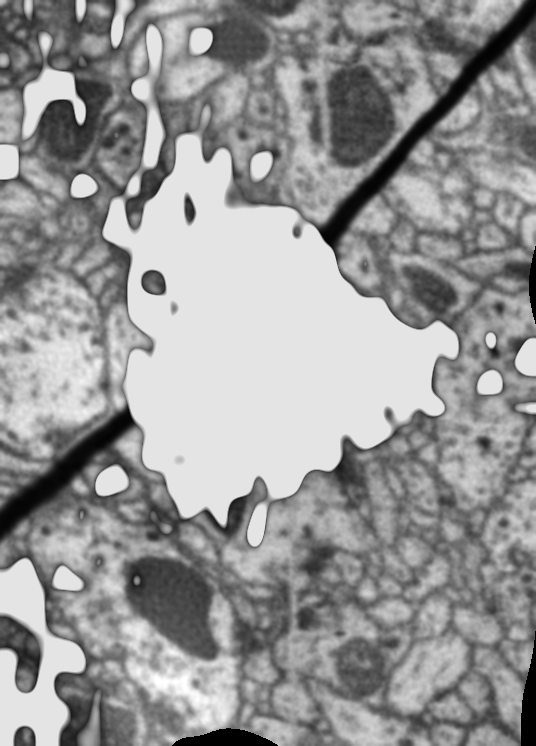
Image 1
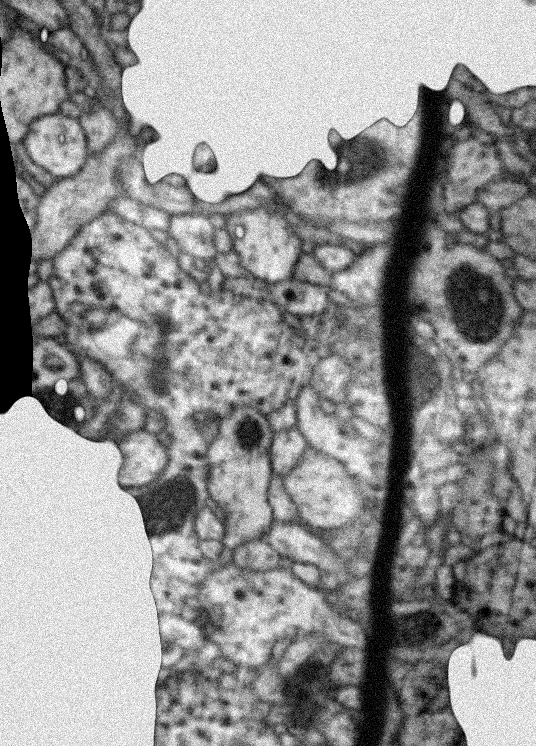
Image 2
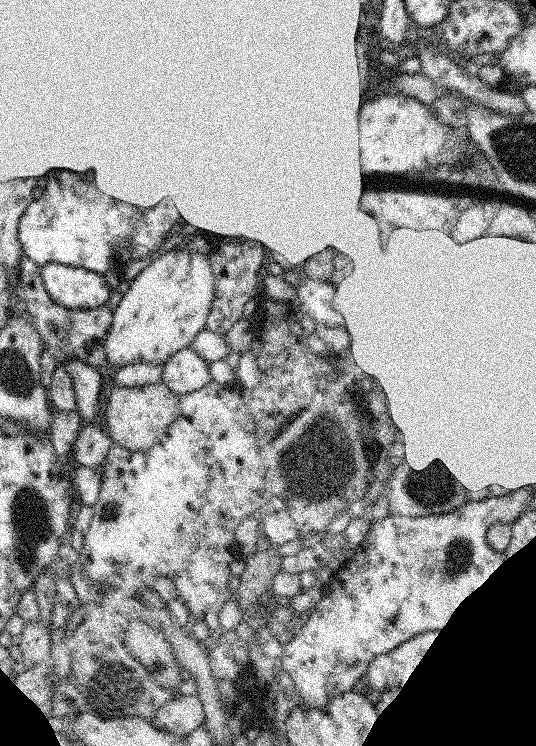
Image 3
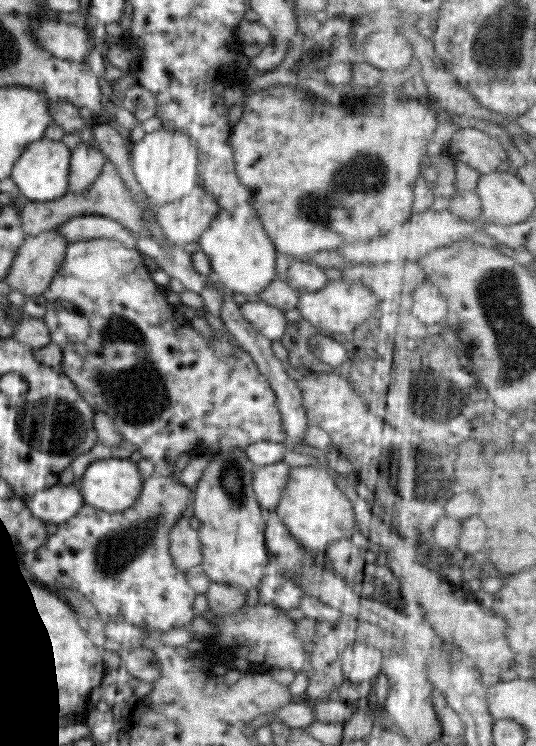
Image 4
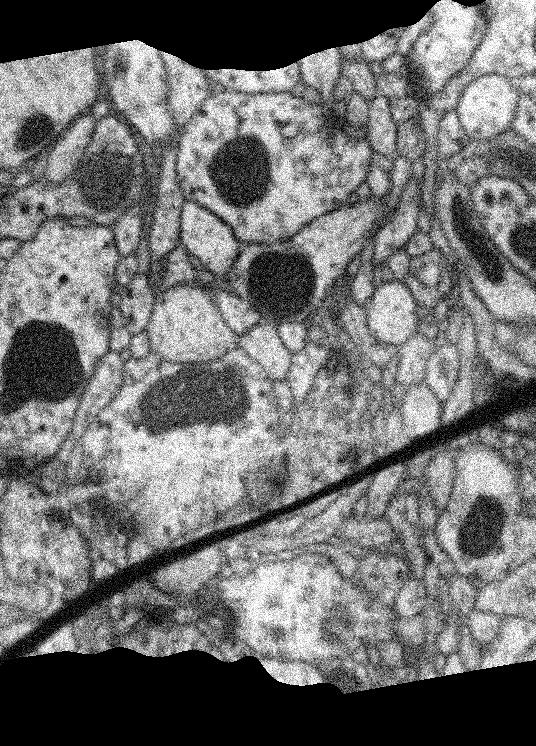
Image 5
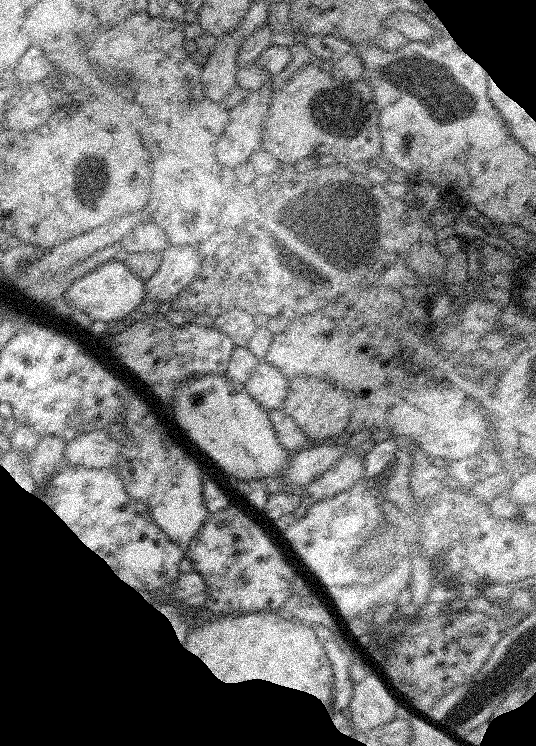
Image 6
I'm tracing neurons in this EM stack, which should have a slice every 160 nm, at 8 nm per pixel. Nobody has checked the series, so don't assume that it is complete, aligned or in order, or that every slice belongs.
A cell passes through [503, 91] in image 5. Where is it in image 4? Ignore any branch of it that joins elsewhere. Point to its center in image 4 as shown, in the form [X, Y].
[41, 172]

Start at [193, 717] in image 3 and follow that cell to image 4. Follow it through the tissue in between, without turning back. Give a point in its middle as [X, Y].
[510, 736]

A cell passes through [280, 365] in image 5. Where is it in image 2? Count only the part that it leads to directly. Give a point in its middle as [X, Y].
[285, 450]

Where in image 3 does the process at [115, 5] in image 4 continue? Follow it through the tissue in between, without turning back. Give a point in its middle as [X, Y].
[427, 0]

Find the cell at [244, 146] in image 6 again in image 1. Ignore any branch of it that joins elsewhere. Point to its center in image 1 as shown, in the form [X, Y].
[367, 214]

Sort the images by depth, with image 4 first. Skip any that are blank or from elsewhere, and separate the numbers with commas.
4, 2, 6, 3, 1, 5

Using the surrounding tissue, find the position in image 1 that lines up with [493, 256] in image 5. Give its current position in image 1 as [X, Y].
[169, 156]

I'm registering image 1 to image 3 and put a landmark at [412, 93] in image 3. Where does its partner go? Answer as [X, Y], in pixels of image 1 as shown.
[138, 28]

